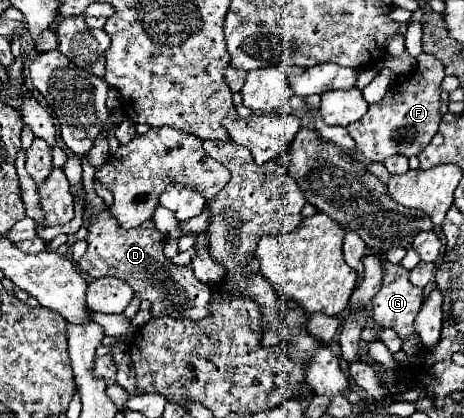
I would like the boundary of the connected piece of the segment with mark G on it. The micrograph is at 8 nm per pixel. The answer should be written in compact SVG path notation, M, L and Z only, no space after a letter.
M385 262L383 286L371 300L373 320L381 328L393 328L401 340L409 340L417 336L413 322L423 298L423 290L409 282L409 272L405 268Z

